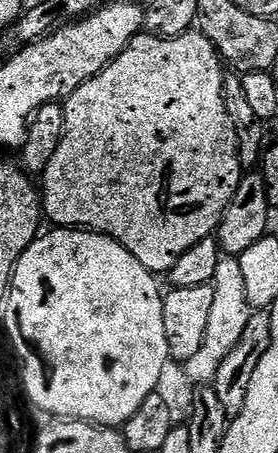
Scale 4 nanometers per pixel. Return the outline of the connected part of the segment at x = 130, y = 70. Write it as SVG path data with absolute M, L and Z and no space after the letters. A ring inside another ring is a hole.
M198 30L168 40L146 34L140 34L131 40L125 51L105 71L98 72L92 80L85 82L72 96L62 101L65 126L61 146L57 146L57 154L53 154L53 162L49 162L41 177L43 183L43 188L41 184L41 208L46 219L48 216L52 220L50 222L52 225L61 228L81 228L100 232L101 235L113 238L118 244L125 246L125 250L129 250L129 254L133 254L133 258L137 258L137 262L141 262L141 266L145 266L151 272L170 273L177 258L181 258L185 250L197 246L197 242L201 242L218 229L225 206L229 206L237 186L245 175L244 161L239 154L239 139L225 106L224 71L219 53L211 45L209 38L202 36Z

